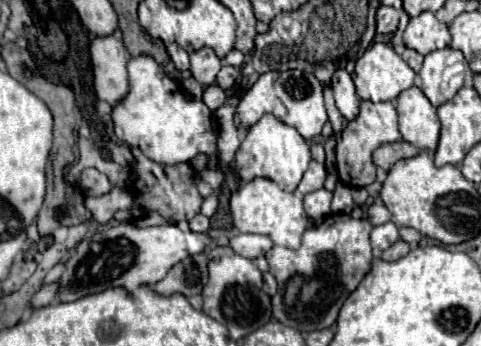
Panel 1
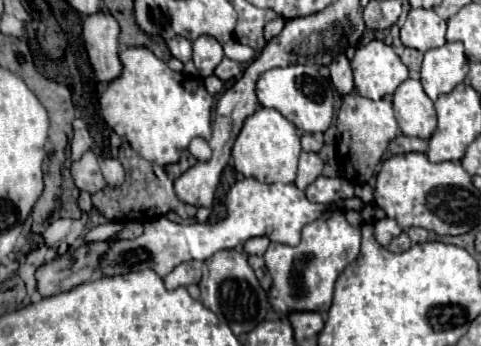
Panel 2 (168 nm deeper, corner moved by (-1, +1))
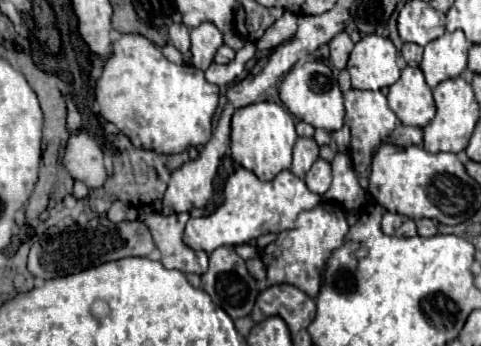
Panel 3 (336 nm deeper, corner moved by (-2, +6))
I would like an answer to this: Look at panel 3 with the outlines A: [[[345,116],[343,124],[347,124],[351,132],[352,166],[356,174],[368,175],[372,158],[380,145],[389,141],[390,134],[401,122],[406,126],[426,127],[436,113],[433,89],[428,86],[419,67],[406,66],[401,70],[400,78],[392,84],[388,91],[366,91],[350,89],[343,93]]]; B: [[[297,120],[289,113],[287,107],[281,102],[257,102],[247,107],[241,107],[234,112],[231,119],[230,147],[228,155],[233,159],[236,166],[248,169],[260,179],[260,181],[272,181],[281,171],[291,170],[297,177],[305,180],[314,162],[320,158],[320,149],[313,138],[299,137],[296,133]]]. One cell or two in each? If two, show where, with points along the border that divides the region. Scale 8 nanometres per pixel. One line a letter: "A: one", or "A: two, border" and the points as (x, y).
A: two, border (386, 91), (388, 106), (396, 114), (399, 121)
B: two, border (299, 137), (293, 145), (290, 162), (291, 169)

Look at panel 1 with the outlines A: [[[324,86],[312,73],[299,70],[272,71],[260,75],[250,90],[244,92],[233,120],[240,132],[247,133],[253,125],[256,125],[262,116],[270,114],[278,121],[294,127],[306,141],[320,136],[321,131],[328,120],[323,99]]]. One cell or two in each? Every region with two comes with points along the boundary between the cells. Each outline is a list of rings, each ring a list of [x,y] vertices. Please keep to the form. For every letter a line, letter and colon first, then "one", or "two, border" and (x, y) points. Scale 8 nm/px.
A: one

